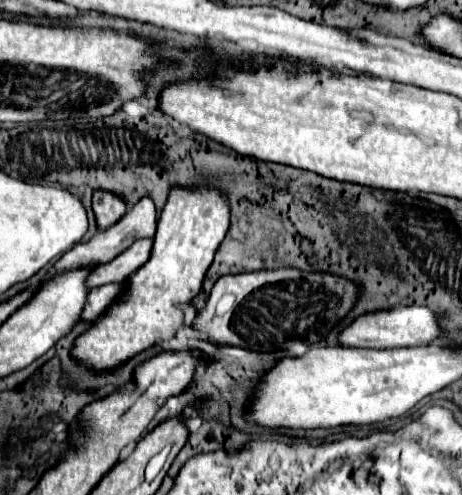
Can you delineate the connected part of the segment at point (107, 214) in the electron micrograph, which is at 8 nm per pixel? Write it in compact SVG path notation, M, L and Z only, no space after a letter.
M93 192L91 208L95 212L97 230L105 230L105 228L113 226L127 212L125 202L119 196L113 196L107 192Z

